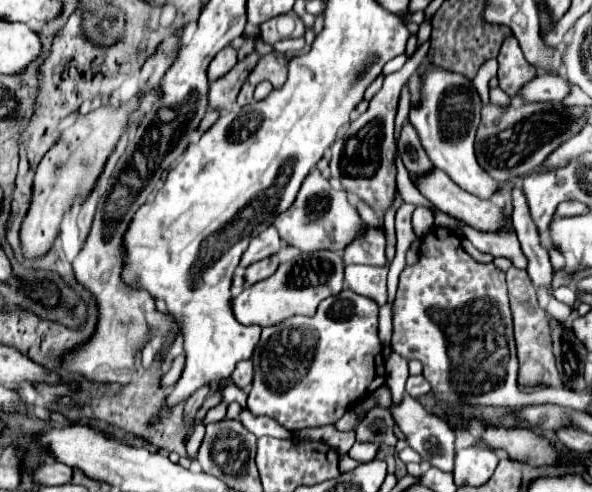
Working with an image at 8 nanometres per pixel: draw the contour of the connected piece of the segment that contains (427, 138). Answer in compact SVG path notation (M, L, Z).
M426 60L420 106L410 112L410 122L414 124L428 158L438 170L446 172L462 190L478 196L480 200L490 200L500 190L500 184L492 180L476 162L474 134L480 124L480 108L480 96L474 90L472 80L442 72Z

